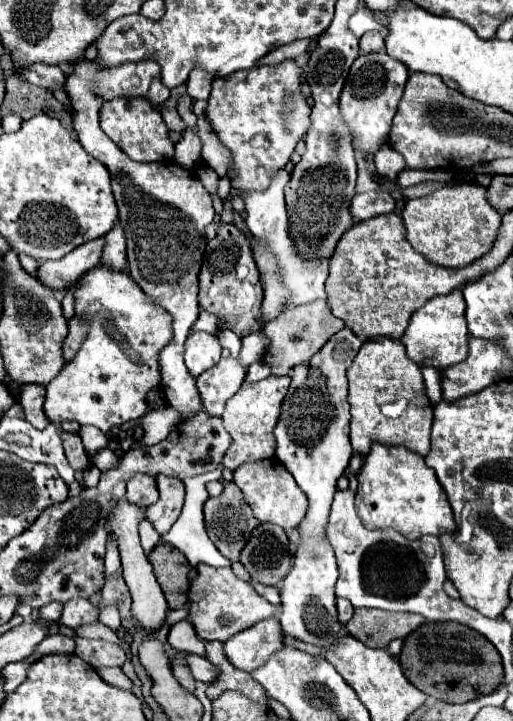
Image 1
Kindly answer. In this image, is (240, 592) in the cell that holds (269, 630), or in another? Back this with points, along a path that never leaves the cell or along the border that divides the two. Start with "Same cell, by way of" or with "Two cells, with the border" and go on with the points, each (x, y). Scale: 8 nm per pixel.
Two cells, with the border (223, 643), (226, 642), (229, 638), (232, 638), (235, 634), (241, 633), (243, 630), (251, 628), (251, 626), (256, 626), (259, 622), (278, 616)

